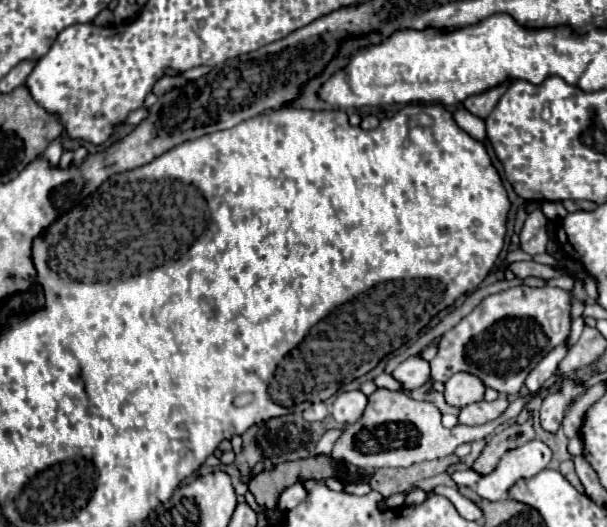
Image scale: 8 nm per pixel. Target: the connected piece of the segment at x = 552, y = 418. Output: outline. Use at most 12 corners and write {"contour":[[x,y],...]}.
{"contour":[[573,378],[549,392],[541,406],[541,428],[555,432],[571,402],[583,394]]}

